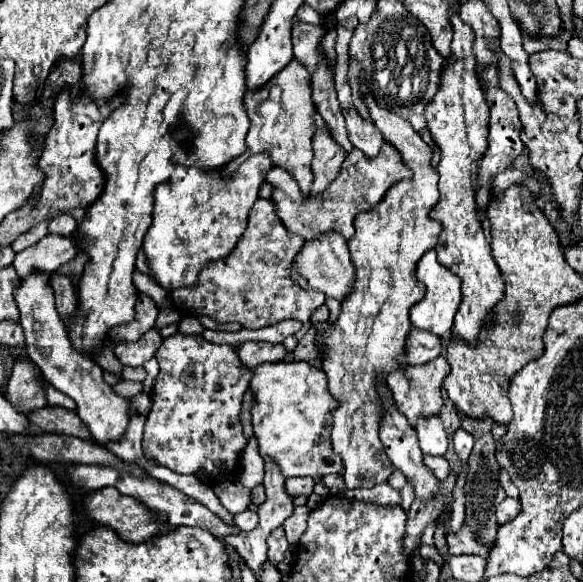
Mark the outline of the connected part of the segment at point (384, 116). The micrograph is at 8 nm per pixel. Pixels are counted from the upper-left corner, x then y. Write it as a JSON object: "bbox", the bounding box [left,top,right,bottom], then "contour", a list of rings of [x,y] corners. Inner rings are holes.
{"bbox":[322,81,440,489],"contour":[[[364,81],[360,83],[372,121],[384,139],[400,151],[404,163],[414,173],[410,179],[394,183],[374,209],[356,217],[356,235],[348,241],[350,257],[356,267],[354,291],[342,303],[340,317],[324,341],[326,353],[322,369],[328,375],[330,393],[340,401],[338,409],[332,411],[332,447],[342,459],[348,489],[386,483],[394,473],[394,465],[388,461],[384,445],[378,437],[384,415],[384,399],[378,389],[380,383],[386,385],[388,373],[408,367],[402,359],[406,353],[406,339],[412,329],[410,309],[422,301],[426,291],[426,287],[416,279],[416,263],[426,251],[436,247],[440,237],[440,223],[428,217],[428,211],[440,199],[438,173],[430,167],[430,145],[422,141],[420,133],[412,129],[408,121],[378,107],[368,91],[368,85]]]}

